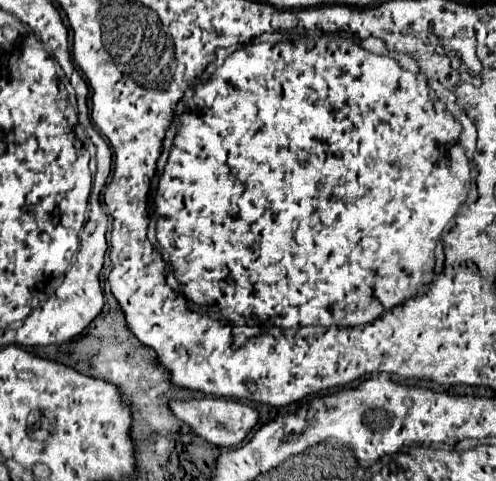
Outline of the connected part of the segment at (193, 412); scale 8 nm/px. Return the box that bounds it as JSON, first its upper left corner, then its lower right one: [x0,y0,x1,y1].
[170,398,258,446]

